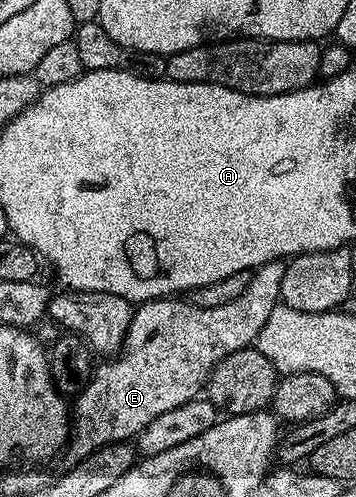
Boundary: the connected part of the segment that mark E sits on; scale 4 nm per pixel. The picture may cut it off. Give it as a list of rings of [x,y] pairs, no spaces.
[[[269,261],[264,263],[258,269],[253,270],[250,275],[250,282],[244,295],[240,295],[240,299],[232,299],[232,303],[224,303],[224,307],[200,307],[199,305],[190,304],[186,299],[155,299],[152,301],[143,301],[137,306],[130,320],[130,326],[126,332],[126,340],[122,343],[122,348],[117,355],[111,356],[109,359],[97,366],[90,381],[82,388],[81,393],[77,394],[72,401],[72,432],[68,438],[68,453],[74,456],[73,460],[79,462],[89,457],[91,453],[95,453],[97,449],[103,449],[106,445],[111,445],[117,441],[129,442],[131,439],[137,438],[139,433],[144,431],[144,427],[148,427],[148,423],[152,423],[152,419],[157,419],[159,415],[164,415],[164,411],[172,411],[178,409],[184,403],[195,400],[205,390],[206,383],[210,379],[210,370],[215,369],[219,363],[228,355],[232,355],[241,349],[251,348],[257,342],[260,330],[264,328],[264,323],[268,323],[268,315],[272,315],[274,308],[282,300],[282,292],[280,291],[280,283],[284,283],[284,271],[286,270],[286,261]]]

